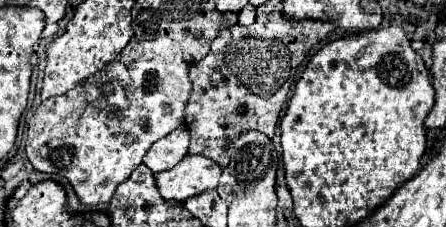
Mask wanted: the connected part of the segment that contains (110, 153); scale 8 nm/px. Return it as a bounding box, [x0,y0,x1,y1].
[27,37,189,203]

